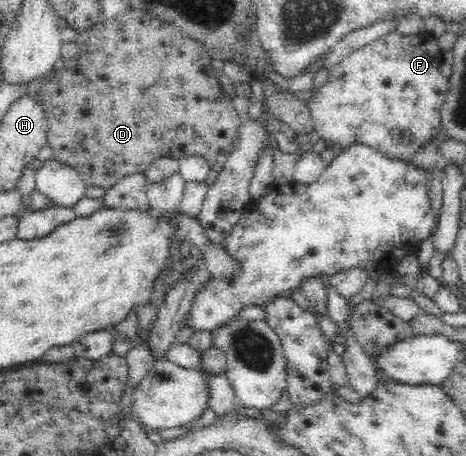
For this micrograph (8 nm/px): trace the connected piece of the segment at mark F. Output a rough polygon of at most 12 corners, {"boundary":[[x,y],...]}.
{"boundary":[[427,31],[330,68],[314,139],[410,163],[449,79]]}

